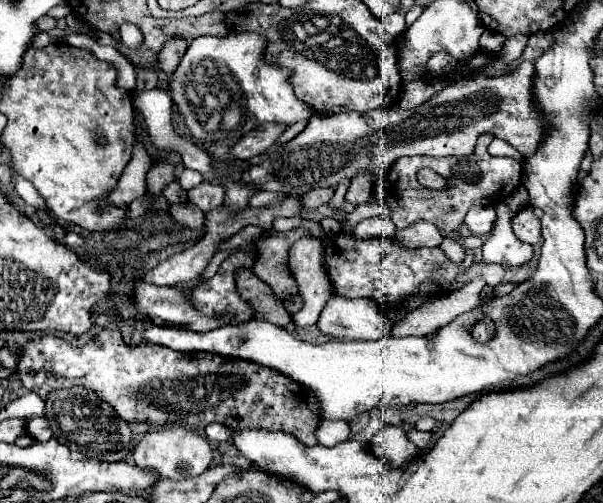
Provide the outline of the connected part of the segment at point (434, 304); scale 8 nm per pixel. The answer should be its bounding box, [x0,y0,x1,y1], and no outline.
[393,278,486,337]

